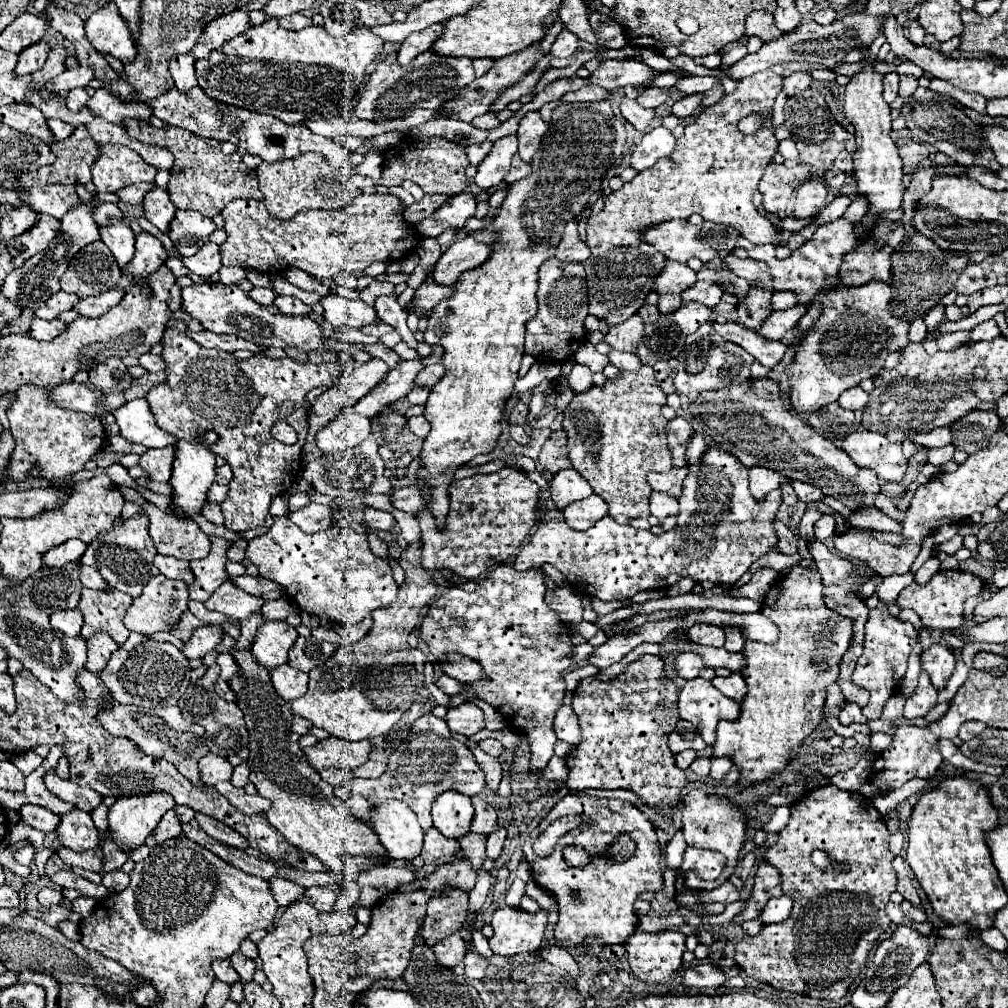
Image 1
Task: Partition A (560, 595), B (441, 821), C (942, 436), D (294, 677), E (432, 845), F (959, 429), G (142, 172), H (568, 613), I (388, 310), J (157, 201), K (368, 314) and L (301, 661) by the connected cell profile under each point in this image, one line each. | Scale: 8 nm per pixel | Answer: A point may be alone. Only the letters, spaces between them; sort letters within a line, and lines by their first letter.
A H
B
C
D
E
F
G
I
J
K
L

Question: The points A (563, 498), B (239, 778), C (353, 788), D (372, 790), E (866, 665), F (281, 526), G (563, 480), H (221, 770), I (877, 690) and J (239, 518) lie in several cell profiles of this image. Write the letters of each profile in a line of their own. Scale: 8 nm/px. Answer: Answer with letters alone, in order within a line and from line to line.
A G
B
C D
E I
F
H
J

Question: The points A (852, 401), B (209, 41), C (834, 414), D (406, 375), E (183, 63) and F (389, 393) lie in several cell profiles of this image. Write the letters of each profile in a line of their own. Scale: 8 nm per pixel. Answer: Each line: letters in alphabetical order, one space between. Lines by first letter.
A
B
C
D F
E

